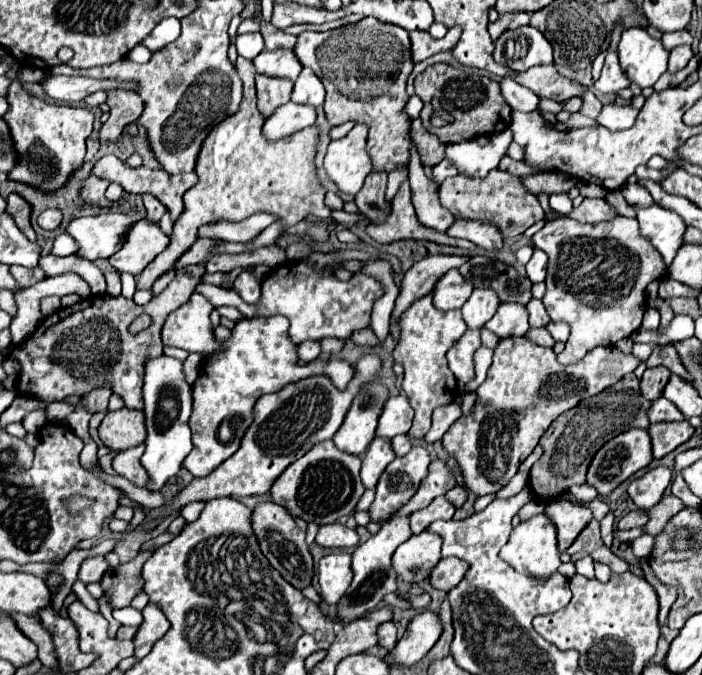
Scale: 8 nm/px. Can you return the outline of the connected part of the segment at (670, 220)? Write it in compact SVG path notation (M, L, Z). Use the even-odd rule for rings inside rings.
M658 205L638 209L638 221L640 221L640 235L646 237L652 243L652 247L662 255L668 279L670 263L674 261L674 255L682 245L682 235L686 229L684 221L676 213L666 211Z

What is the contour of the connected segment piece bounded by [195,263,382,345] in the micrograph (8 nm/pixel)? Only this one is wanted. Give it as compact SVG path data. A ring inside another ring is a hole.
M296 263L284 265L270 273L270 277L262 283L262 299L258 305L244 303L234 289L220 289L216 285L200 283L195 292L208 297L212 305L232 305L244 317L270 317L284 315L290 321L290 339L298 345L306 339L322 341L326 337L348 339L352 331L364 329L370 325L370 311L378 297L382 297L382 287L374 277L356 273L350 281L340 281L336 277L322 277L316 269Z

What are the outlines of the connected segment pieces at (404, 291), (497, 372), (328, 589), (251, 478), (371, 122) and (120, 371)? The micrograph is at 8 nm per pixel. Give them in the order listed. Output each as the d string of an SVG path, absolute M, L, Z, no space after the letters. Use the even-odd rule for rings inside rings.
M432 255L424 257L422 261L414 263L404 275L400 283L400 295L396 299L396 307L392 311L392 323L400 321L400 315L420 297L428 295L434 289L434 283L438 281L438 275L444 275L450 269L460 267L466 263L468 257L456 257L456 255Z
M526 337L500 339L488 377L476 389L478 407L474 415L470 419L460 417L442 437L444 449L458 463L466 489L478 497L500 491L558 415L618 383L638 363L634 355L624 355L616 347L596 347L580 363L560 365L552 347L536 345Z
M332 553L320 559L318 565L318 583L320 583L320 597L328 605L336 605L338 599L346 593L350 585L352 571L350 571L350 553Z
M364 353L356 365L354 365L354 377L348 383L346 389L338 389L328 375L312 375L310 379L300 379L296 383L290 383L290 387L284 387L282 391L276 393L268 393L262 395L258 399L258 403L254 405L254 421L252 425L246 429L246 435L242 437L242 445L240 449L226 459L226 463L222 463L222 467L216 467L210 475L202 477L202 479L194 479L188 487L184 487L178 495L178 499L174 501L172 509L184 507L190 501L208 501L214 497L246 497L246 495L264 495L270 491L274 479L288 467L292 465L296 459L300 459L302 455L306 455L316 443L322 441L330 441L334 437L334 433L340 429L346 411L350 409L350 403L354 401L354 397L360 393L360 389L372 381L376 381L380 377L382 371L382 359L378 353Z
M364 17L358 23L334 31L300 33L294 53L324 83L324 113L330 125L342 125L346 121L368 125L366 149L374 171L392 171L408 161L410 117L404 105L408 101L406 79L414 63L406 29Z
M204 265L178 269L176 279L172 279L170 285L146 305L136 305L132 299L122 295L90 295L74 307L54 311L38 325L26 343L16 345L10 351L10 357L20 363L16 389L24 395L34 395L46 403L52 403L72 395L84 397L92 389L110 385L112 393L120 395L126 407L142 409L142 363L162 353L160 329L166 317L190 299L202 275ZM140 313L148 313L152 325L132 335L128 327Z

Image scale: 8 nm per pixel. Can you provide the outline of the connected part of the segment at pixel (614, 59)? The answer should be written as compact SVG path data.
M616 51L608 53L606 61L604 61L604 67L602 67L602 73L600 73L600 79L594 83L594 87L602 93L616 93L616 91L620 91L628 85L630 85L630 81L626 79L626 75L620 69L618 53Z

